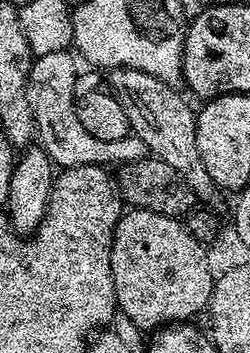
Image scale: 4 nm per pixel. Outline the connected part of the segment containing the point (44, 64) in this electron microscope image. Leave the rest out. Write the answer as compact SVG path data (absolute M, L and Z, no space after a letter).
M68 50L39 56L33 61L32 73L29 76L31 87L35 90L32 109L39 147L52 160L53 165L62 170L78 165L104 166L102 161L96 160L96 152L92 152L92 144L96 144L96 137L90 134L77 118L74 82L79 76L80 68L76 66L75 59L77 60L77 57Z

